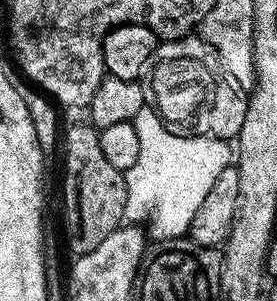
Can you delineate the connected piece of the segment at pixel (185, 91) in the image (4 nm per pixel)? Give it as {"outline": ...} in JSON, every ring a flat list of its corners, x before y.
{"outline":[[187,36,190,37,159,45,158,55,150,68,151,103,157,116,173,130,194,136,218,136,221,140,231,141,242,130,249,97,216,47,198,36]]}

